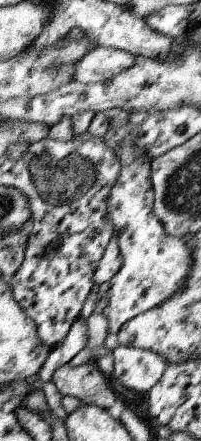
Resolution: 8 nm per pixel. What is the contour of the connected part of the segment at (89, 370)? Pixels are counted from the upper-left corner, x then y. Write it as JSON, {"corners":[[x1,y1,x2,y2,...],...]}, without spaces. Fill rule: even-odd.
{"corners":[[89,361,81,366,70,366,68,363,59,366,53,372,52,383,55,384,61,395,73,396,82,404,91,404,103,409,109,409,115,404,115,390,108,376,99,370,96,361]]}

